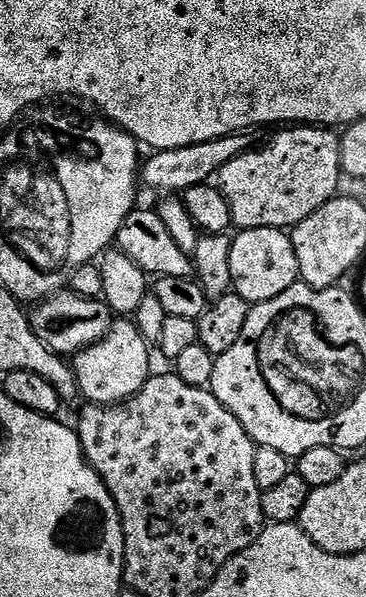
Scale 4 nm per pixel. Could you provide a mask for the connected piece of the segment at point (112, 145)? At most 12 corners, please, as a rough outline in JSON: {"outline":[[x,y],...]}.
{"outline":[[105,118],[54,120],[72,258],[97,261],[135,211],[140,145]]}

